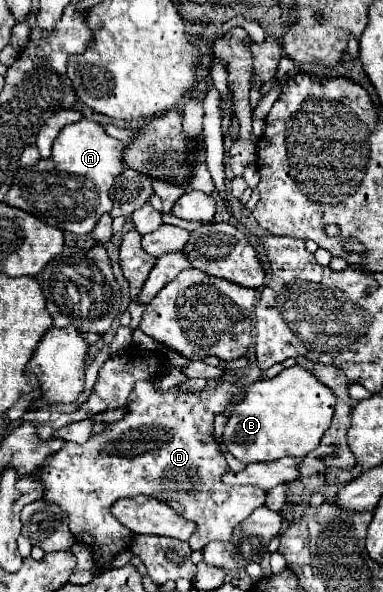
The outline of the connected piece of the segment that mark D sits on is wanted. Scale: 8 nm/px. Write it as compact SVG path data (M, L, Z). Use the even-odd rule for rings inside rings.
M137 382L127 406L127 416L109 424L105 434L95 434L87 444L65 442L65 446L51 454L45 466L33 474L35 482L45 486L43 500L57 504L69 516L71 534L87 544L95 554L95 568L107 570L113 566L113 560L119 552L127 550L135 538L135 534L113 518L111 506L119 498L145 494L157 500L165 500L171 504L181 516L193 520L197 524L195 532L189 538L191 550L201 550L205 544L213 540L229 540L233 526L243 522L255 508L265 504L265 490L255 486L225 486L221 482L221 474L227 470L227 462L219 452L217 440L213 436L213 418L217 414L227 412L231 398L235 394L235 386L231 382L223 382L215 390L201 390L197 394L185 394L171 388L169 392L159 392L151 382Z

